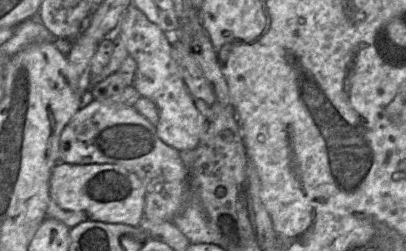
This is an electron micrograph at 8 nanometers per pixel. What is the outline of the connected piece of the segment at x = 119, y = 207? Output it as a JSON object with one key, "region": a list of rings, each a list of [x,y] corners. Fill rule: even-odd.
{"region":[[[58,162],[52,169],[46,216],[63,222],[69,228],[88,220],[138,226],[144,218],[144,206],[144,183],[135,173],[120,165],[97,163],[81,165]]]}

